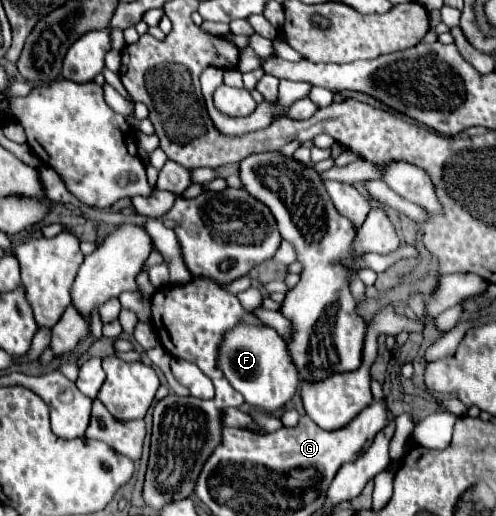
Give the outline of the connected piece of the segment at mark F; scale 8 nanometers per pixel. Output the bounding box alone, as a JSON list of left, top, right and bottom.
[218,323,300,413]

